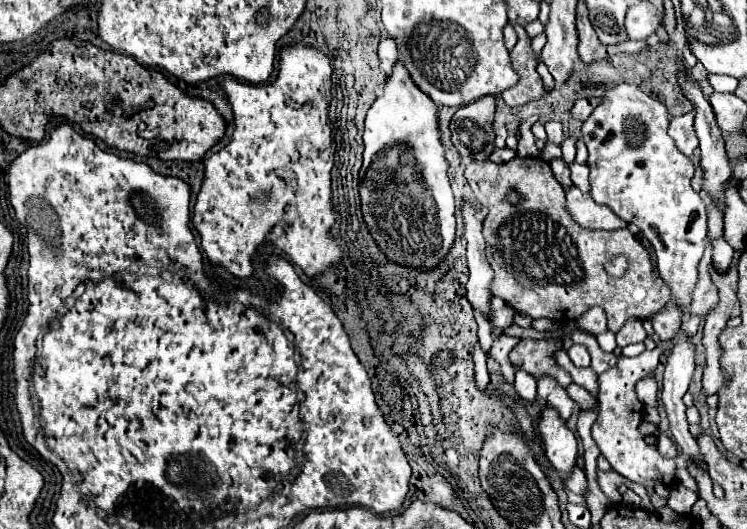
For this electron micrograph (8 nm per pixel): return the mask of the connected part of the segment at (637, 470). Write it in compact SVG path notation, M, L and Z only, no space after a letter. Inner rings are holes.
M669 340L659 344L654 351L644 351L636 357L620 357L620 361L612 369L600 373L600 377L598 377L600 413L598 413L596 423L592 425L592 437L616 473L620 473L622 477L626 477L632 483L646 485L646 487L654 487L656 483L664 483L670 487L676 481L674 479L676 461L662 457L656 447L652 447L644 441L644 435L638 429L642 423L644 403L640 403L636 397L636 383L648 371L656 369L658 357L664 350L672 349L673 345L673 341Z

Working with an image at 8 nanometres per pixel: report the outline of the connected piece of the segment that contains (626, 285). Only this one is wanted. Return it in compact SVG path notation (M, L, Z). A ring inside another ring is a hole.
M514 157L508 163L492 163L490 159L472 161L466 167L466 179L478 203L488 207L482 233L486 239L486 255L490 267L494 269L494 295L502 297L518 313L530 315L532 319L550 317L558 323L568 323L576 321L586 309L600 305L608 315L608 329L616 333L628 319L646 319L650 313L662 309L662 305L670 301L670 287L654 269L654 263L638 237L634 237L628 229L588 231L570 221L570 215L562 209L564 189L554 179L554 173L544 159ZM508 189L518 189L524 193L524 201L518 207L512 207L506 201ZM616 255L624 255L628 261L628 269L622 277L612 277L604 269L604 263Z

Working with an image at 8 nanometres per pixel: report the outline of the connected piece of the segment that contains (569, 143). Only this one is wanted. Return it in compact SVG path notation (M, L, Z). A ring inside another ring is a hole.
M566 137L564 139L564 143L562 143L562 159L566 161L566 163L570 163L570 161L574 161L574 157L576 157L576 137Z

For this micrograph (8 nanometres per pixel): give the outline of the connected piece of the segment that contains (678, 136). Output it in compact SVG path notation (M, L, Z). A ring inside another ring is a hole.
M694 111L670 119L668 135L674 139L676 147L686 157L692 157L698 149L698 137L696 137L696 131L694 131Z

